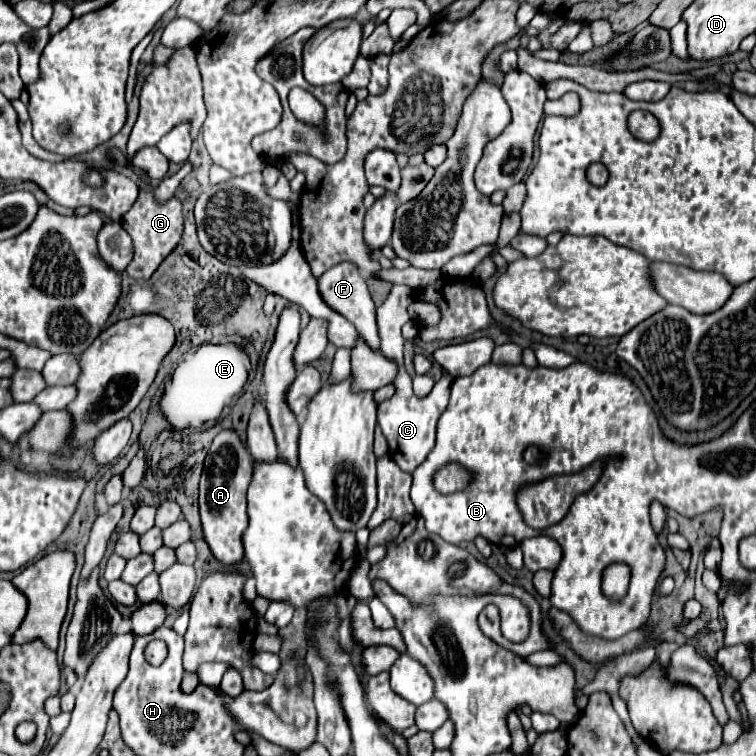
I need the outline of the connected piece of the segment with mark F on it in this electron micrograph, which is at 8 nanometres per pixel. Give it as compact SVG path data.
M341 263L337 267L331 267L329 271L325 271L325 275L321 275L317 279L319 285L319 295L321 299L339 315L343 315L345 319L349 319L355 329L361 333L361 339L367 343L367 347L371 347L373 351L377 351L379 345L379 331L377 331L377 321L375 321L375 305L373 299L367 291L365 279L359 275L357 267L351 267L349 263Z

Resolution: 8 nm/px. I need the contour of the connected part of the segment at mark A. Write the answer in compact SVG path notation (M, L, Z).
M221 431L205 457L205 467L199 483L199 515L203 527L203 539L209 545L213 557L223 565L237 565L243 559L241 531L247 527L247 507L245 491L253 475L253 461L239 441L235 431Z

